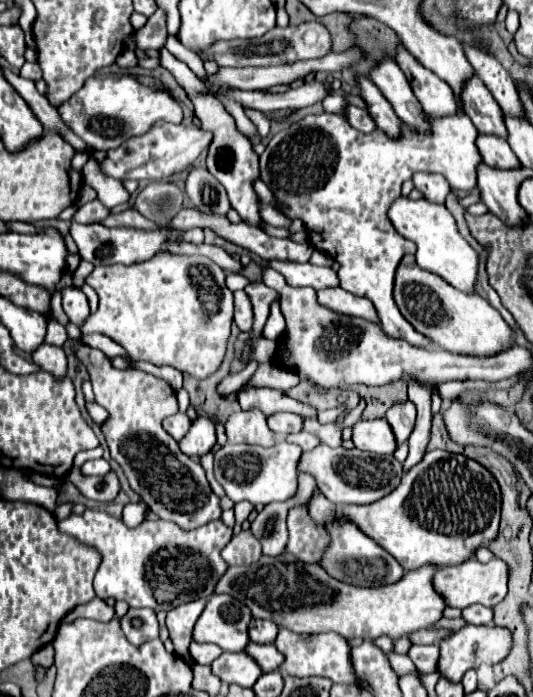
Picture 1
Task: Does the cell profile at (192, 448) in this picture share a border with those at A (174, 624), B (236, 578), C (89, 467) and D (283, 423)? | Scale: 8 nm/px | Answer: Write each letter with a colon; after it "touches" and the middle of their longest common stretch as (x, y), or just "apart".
A: apart
B: apart
C: apart
D: apart

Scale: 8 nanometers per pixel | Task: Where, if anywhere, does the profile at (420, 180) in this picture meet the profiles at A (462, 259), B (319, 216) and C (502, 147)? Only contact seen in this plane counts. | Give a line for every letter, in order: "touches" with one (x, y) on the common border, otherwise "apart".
A: touches (432, 201)
B: touches (433, 173)
C: apart

